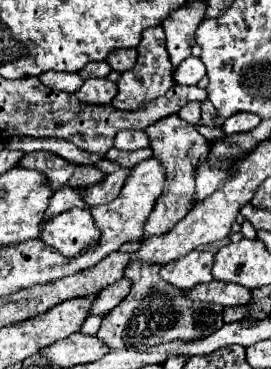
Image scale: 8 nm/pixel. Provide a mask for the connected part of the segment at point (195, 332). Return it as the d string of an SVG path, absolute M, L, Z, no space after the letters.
M132 262L124 276L132 282L128 296L104 316L96 338L114 348L152 348L156 344L166 344L168 340L200 340L200 336L210 336L220 328L222 306L208 302L190 302L182 298L182 290L164 282L160 276L160 266Z

